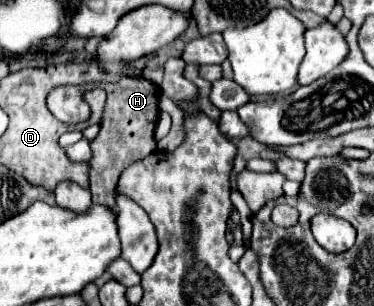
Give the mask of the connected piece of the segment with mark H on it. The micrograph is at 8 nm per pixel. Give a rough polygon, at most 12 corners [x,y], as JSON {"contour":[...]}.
{"contour":[[102,83],[106,109],[90,143],[94,205],[116,209],[120,173],[156,149],[158,87]]}

